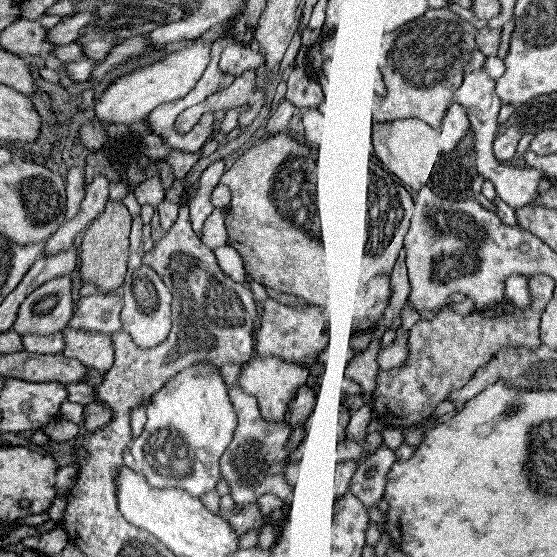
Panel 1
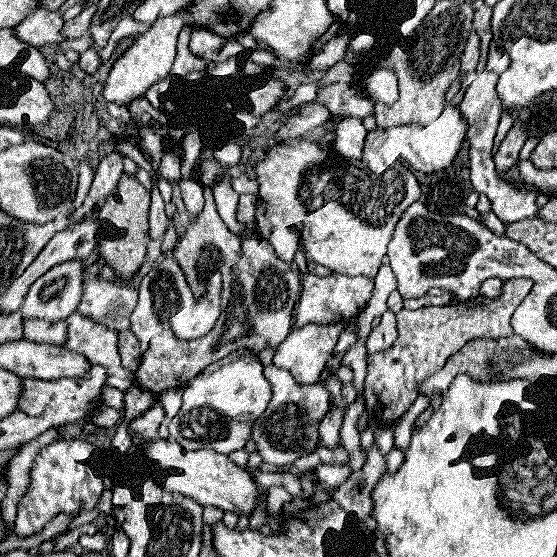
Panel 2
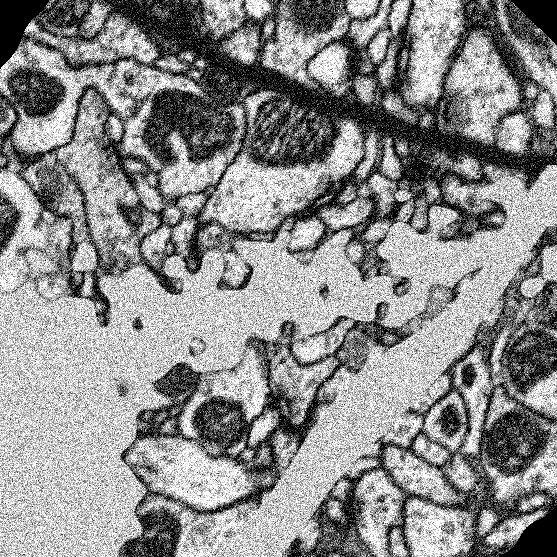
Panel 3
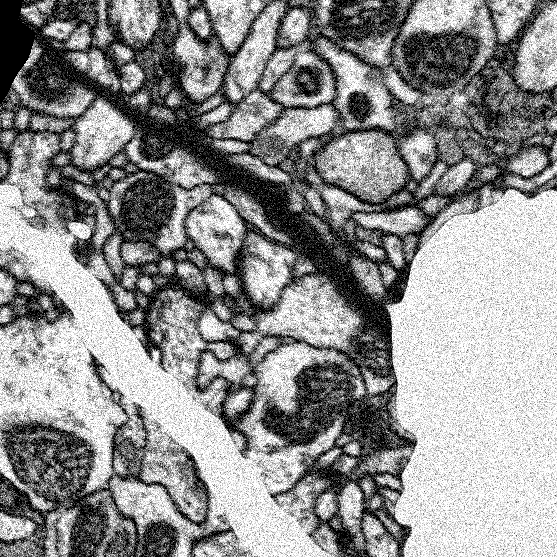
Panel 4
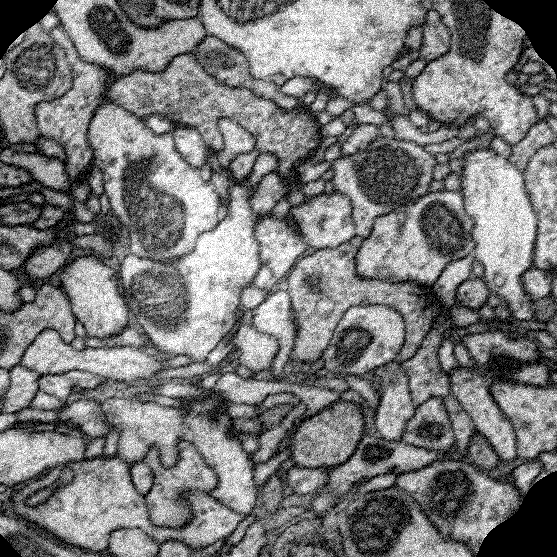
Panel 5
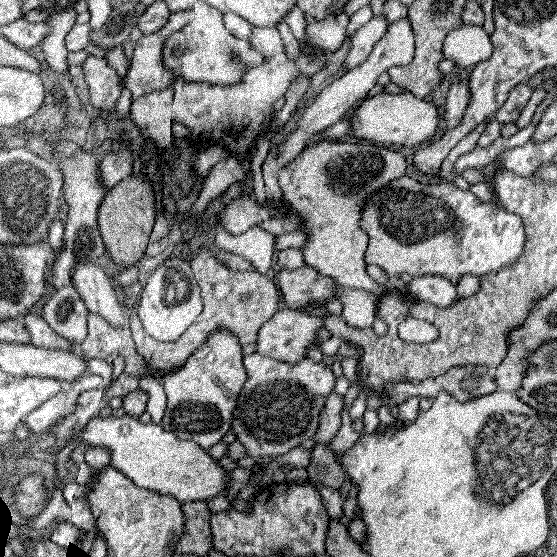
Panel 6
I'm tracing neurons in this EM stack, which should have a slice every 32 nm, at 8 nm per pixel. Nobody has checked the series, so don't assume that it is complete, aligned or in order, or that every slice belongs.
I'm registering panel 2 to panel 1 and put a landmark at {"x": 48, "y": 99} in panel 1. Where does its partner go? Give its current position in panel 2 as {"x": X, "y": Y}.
{"x": 66, "y": 88}

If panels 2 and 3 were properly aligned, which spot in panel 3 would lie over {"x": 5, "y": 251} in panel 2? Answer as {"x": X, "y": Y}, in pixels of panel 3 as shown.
{"x": 513, "y": 433}

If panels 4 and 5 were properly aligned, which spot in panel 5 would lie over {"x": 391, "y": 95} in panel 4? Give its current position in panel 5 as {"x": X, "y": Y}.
{"x": 371, "y": 476}

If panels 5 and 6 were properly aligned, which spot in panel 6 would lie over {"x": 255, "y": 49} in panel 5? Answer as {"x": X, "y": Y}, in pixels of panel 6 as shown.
{"x": 461, "y": 407}

